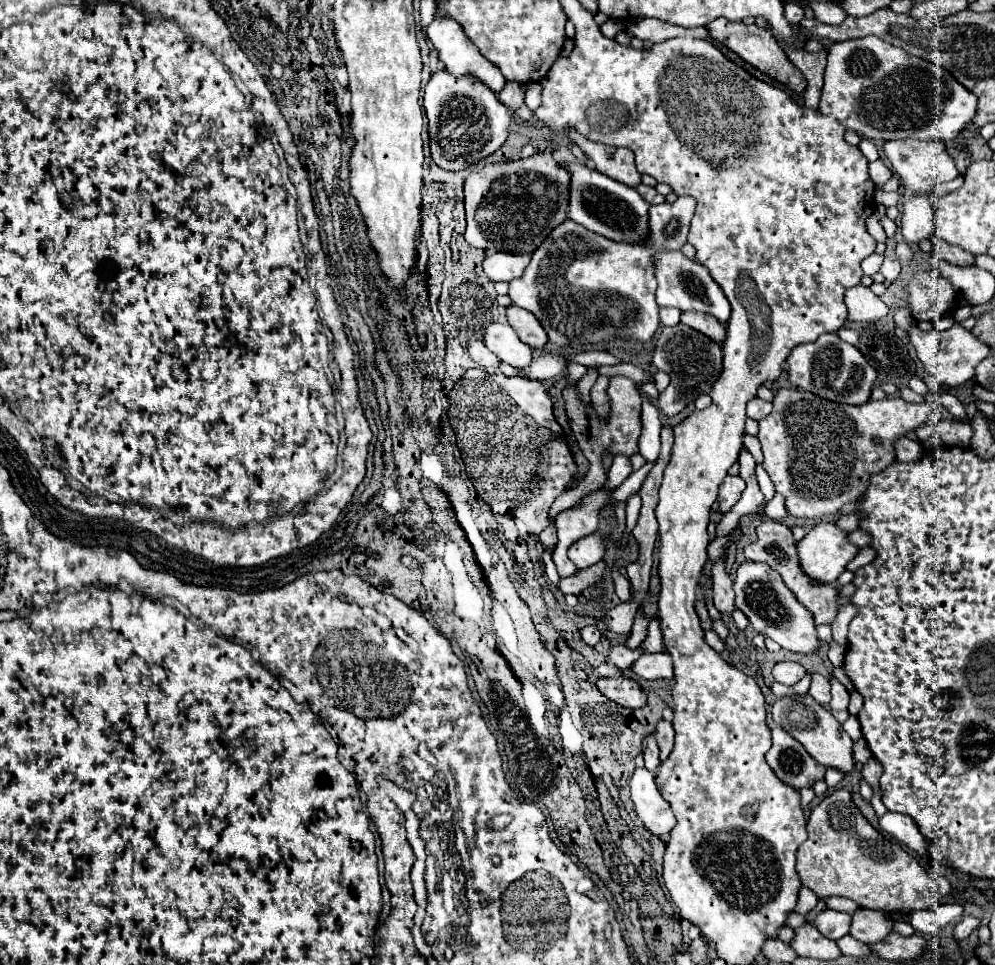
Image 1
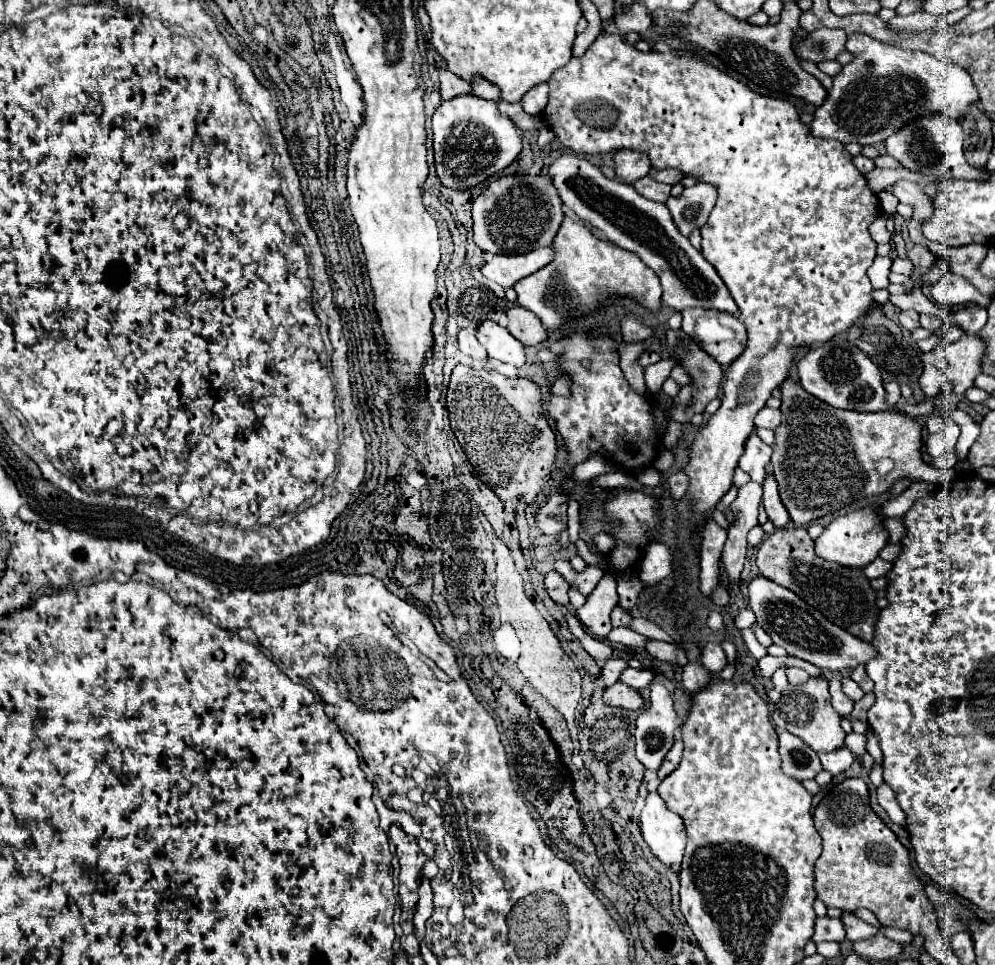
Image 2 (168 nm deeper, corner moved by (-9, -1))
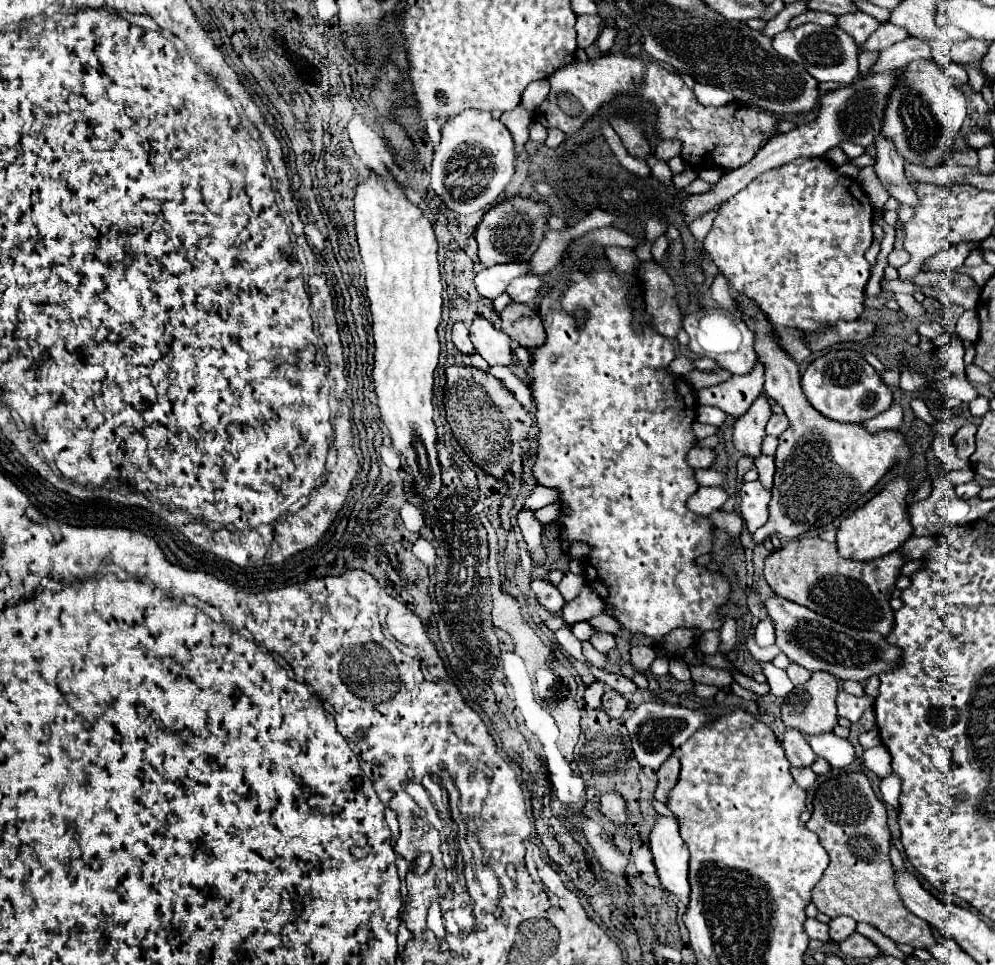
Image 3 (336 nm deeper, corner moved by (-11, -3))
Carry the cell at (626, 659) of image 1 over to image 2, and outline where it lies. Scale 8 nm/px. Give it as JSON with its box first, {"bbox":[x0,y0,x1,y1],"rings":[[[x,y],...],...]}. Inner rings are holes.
{"bbox":[601,658,627,686],"rings":[[[609,658],[601,670],[601,678],[603,678],[603,686],[613,686],[619,678],[619,674],[627,668],[627,660],[623,658]]]}

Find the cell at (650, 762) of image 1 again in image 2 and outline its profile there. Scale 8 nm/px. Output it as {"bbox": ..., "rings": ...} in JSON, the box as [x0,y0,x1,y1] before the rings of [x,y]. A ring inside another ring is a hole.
{"bbox":[635,684,681,770],"rings":[[[651,684],[649,708],[643,714],[639,714],[635,724],[637,760],[649,770],[659,770],[665,754],[673,746],[675,726],[681,726],[669,690],[663,684]]]}

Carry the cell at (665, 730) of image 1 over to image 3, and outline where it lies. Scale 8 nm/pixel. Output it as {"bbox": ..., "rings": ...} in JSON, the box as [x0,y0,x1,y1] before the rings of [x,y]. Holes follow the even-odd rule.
{"bbox":[655,754,679,802],"rings":[[[677,754],[669,756],[669,760],[665,760],[665,764],[657,770],[657,776],[659,776],[659,784],[655,788],[655,798],[659,802],[665,802],[667,792],[675,786],[679,778],[679,756]]]}

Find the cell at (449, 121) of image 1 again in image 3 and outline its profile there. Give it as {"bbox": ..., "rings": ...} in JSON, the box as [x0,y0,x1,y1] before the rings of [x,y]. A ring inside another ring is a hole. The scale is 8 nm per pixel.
{"bbox":[431,108,515,214],"rings":[[[469,108],[447,120],[441,128],[439,148],[433,156],[431,188],[437,196],[459,214],[473,214],[493,206],[515,174],[515,144],[511,132],[501,120],[493,120],[489,112]]]}

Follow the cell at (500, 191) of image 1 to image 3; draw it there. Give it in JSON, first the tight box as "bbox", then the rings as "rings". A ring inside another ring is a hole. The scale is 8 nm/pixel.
{"bbox":[475,196,551,266],"rings":[[[513,196],[509,200],[497,202],[485,212],[483,220],[475,228],[475,240],[479,244],[479,252],[477,252],[479,260],[485,266],[529,260],[535,254],[541,240],[545,238],[549,216],[551,216],[551,208],[533,198]]]}

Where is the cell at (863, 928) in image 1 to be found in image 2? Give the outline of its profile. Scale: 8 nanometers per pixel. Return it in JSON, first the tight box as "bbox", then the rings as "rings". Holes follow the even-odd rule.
{"bbox":[841,912,879,942],"rings":[[[845,912],[841,916],[843,920],[843,926],[845,926],[845,932],[847,932],[847,940],[855,942],[855,940],[863,940],[863,938],[871,938],[875,936],[879,930],[875,926],[869,926],[867,922],[863,922],[861,918],[857,918],[853,912]]]}

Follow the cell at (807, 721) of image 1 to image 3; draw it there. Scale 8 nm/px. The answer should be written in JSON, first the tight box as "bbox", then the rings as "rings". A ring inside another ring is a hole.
{"bbox":[781,672,839,736],"rings":[[[813,672],[809,682],[795,686],[793,692],[789,692],[781,704],[781,720],[787,728],[799,730],[803,736],[817,736],[825,732],[833,732],[837,726],[837,708],[835,708],[835,698],[837,698],[839,682],[833,674],[829,672]]]}

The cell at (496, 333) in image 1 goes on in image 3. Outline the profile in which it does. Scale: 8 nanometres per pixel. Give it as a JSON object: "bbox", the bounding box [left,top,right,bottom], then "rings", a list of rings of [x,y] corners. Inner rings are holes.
{"bbox":[469,318,513,366],"rings":[[[483,318],[473,320],[469,332],[477,354],[481,354],[489,362],[489,366],[495,364],[509,366],[513,362],[511,338],[503,330],[497,330],[489,320]]]}

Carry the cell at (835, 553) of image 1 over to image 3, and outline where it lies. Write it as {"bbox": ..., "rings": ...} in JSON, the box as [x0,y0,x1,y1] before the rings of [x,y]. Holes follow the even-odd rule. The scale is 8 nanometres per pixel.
{"bbox":[837,478,913,560],"rings":[[[897,478],[885,486],[883,492],[879,492],[875,498],[871,498],[865,506],[855,510],[849,518],[845,518],[839,524],[837,530],[837,552],[849,560],[875,560],[889,552],[895,552],[913,532],[907,516],[907,492],[909,492],[909,480]]]}

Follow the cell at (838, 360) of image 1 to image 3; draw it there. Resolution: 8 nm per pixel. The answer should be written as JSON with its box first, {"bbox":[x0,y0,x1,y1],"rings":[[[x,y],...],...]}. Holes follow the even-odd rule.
{"bbox":[801,350,893,422],"rings":[[[833,350],[813,360],[801,378],[801,388],[813,408],[839,422],[865,422],[885,412],[893,402],[891,390],[857,350]]]}

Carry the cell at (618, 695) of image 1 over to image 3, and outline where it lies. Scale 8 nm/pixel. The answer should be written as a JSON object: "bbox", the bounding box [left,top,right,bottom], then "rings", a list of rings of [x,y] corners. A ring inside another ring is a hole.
{"bbox":[601,688,629,718],"rings":[[[611,688],[605,690],[601,702],[603,702],[603,710],[605,710],[611,718],[623,718],[623,716],[627,714],[629,702],[627,702],[619,692],[613,692]]]}

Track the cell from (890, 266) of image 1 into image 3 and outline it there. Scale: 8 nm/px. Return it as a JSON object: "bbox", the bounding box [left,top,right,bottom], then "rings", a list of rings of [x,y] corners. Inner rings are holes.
{"bbox":[921,242,979,272],"rings":[[[969,242],[967,246],[965,244],[959,244],[959,246],[953,246],[953,248],[947,248],[943,252],[937,252],[937,256],[931,256],[929,260],[925,260],[925,266],[921,266],[921,270],[923,272],[953,272],[953,270],[959,270],[963,266],[963,260],[967,258],[969,250],[973,250],[975,246],[979,246],[979,244]]]}

